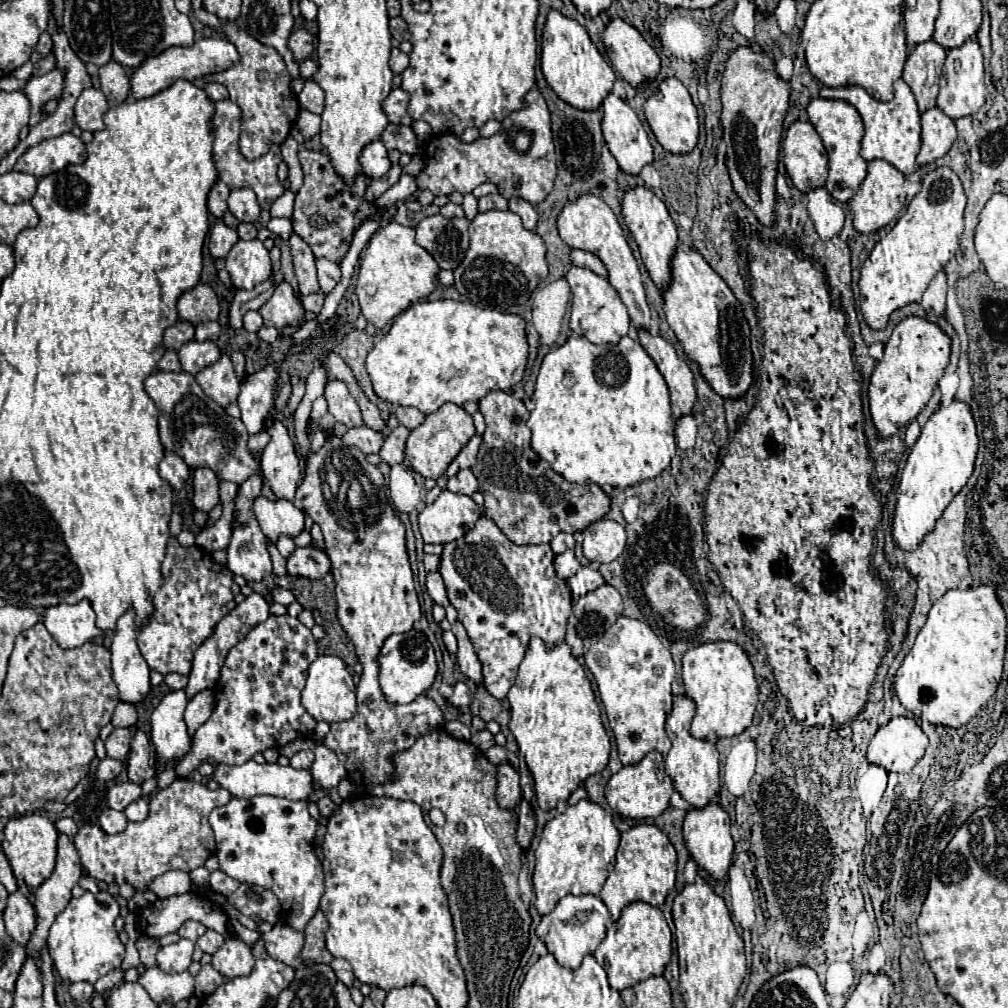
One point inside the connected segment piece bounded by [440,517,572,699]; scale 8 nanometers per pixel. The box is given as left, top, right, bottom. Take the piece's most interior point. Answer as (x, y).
(504, 594)

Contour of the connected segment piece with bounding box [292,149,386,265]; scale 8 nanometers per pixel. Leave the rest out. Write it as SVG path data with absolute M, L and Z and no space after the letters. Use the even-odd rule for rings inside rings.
M302 149L298 153L298 159L304 171L304 185L300 187L294 201L294 215L292 215L294 233L298 233L310 245L316 257L324 257L340 265L350 249L356 229L370 219L380 219L382 213L386 213L386 207L378 209L376 199L374 201L364 199L366 189L368 189L364 173L358 173L354 177L354 183L348 185L334 171L330 157L326 153Z

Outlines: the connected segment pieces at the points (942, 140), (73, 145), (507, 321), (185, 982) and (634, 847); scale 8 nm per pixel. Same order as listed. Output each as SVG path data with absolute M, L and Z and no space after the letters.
M930 107L922 113L922 147L916 157L918 165L930 163L942 157L956 141L954 121L940 109Z
M64 133L52 139L44 139L38 145L26 149L26 153L16 161L14 171L30 173L38 179L56 173L68 165L80 165L86 159L86 145L80 137Z
M440 299L440 301L422 301L422 303L414 303L412 307L408 307L406 311L402 311L390 331L374 343L372 351L368 353L366 357L366 371L370 375L370 381L372 381L372 387L374 387L374 393L388 401L388 403L394 403L394 405L402 405L402 407L416 407L418 411L422 411L424 415L428 413L434 413L440 405L444 403L456 403L456 405L464 405L468 401L480 401L482 397L486 397L490 391L510 391L524 375L524 369L526 369L526 361L528 361L528 343L526 343L526 335L524 335L524 319L520 315L510 315L510 313L500 313L500 311L492 311L492 309L482 309L482 307L476 307L472 303L462 303L462 301L446 301L446 299Z
M158 965L146 969L144 975L140 975L138 983L148 991L148 995L152 997L154 1003L168 1003L168 1005L174 1005L178 1003L180 999L190 999L194 995L194 977L188 973L188 971L180 971L180 973L164 973Z
M640 823L622 833L616 865L600 891L600 899L606 903L608 911L612 913L612 919L616 921L622 909L632 901L646 901L654 907L660 907L666 895L674 889L674 879L676 879L676 851L668 835L662 833L656 825Z

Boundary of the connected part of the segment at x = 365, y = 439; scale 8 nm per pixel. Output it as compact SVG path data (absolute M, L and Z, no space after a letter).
M358 427L358 429L348 429L344 435L342 435L342 441L346 445L354 445L358 449L362 449L364 455L370 455L370 453L378 453L384 439L380 433L372 431L370 427Z

